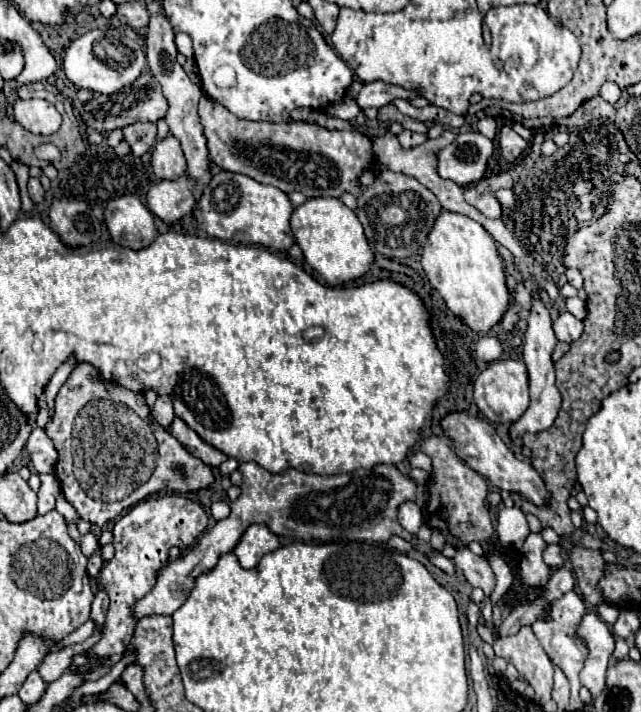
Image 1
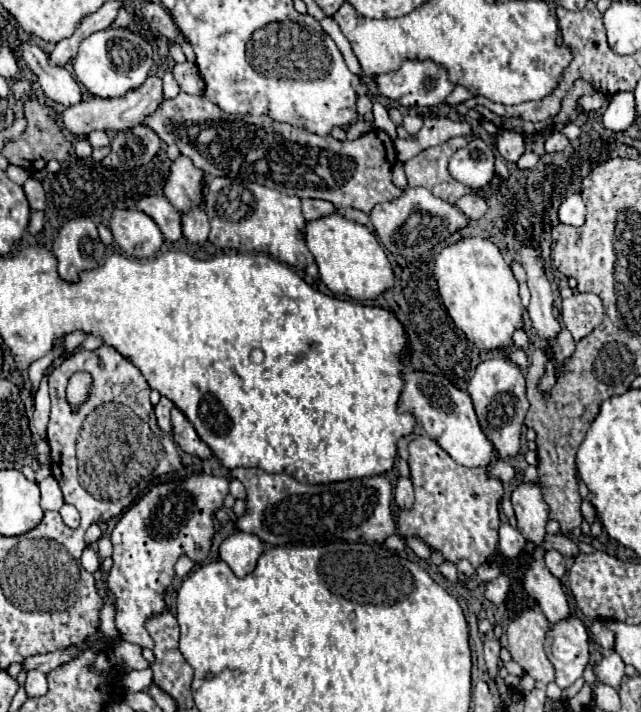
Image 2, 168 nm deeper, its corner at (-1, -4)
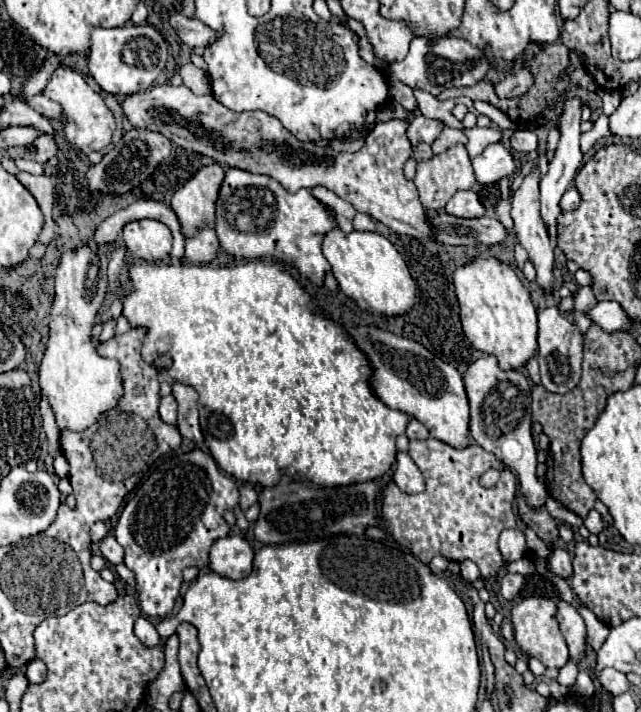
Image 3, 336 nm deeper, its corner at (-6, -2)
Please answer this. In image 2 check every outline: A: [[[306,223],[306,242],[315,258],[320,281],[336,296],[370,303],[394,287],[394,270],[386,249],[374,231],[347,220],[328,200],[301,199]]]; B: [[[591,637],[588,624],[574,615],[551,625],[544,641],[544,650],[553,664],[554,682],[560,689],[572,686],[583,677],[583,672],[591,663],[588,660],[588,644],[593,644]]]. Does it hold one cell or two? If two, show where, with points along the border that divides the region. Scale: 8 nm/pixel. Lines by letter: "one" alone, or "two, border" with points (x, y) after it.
A: two, border (339, 212), (323, 217), (307, 222)
B: one

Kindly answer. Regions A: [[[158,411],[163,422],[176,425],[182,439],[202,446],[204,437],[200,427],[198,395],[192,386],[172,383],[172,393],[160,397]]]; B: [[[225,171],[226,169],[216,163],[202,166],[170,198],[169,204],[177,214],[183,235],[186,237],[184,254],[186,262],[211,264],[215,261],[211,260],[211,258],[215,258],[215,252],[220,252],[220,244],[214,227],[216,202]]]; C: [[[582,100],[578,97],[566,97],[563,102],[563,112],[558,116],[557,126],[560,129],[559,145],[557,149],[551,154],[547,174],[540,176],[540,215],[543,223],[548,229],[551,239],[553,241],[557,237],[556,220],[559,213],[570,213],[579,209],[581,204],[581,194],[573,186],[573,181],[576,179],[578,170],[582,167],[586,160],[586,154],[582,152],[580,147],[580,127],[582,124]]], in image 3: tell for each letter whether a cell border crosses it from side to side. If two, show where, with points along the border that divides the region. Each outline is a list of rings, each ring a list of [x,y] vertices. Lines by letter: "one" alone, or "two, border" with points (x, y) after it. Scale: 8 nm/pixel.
A: two, border (172, 393), (177, 405), (176, 424)
B: two, border (213, 228), (209, 226), (203, 227), (186, 238)
C: two, border (572, 186), (562, 194), (559, 200), (559, 207), (562, 212)

